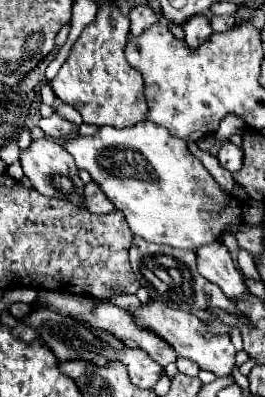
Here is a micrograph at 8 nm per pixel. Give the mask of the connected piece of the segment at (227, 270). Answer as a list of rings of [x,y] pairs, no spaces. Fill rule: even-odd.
[[[213,241],[195,249],[197,255],[197,271],[221,287],[227,297],[239,297],[241,293],[249,293],[243,275],[235,269],[233,259],[227,247],[221,241]]]

